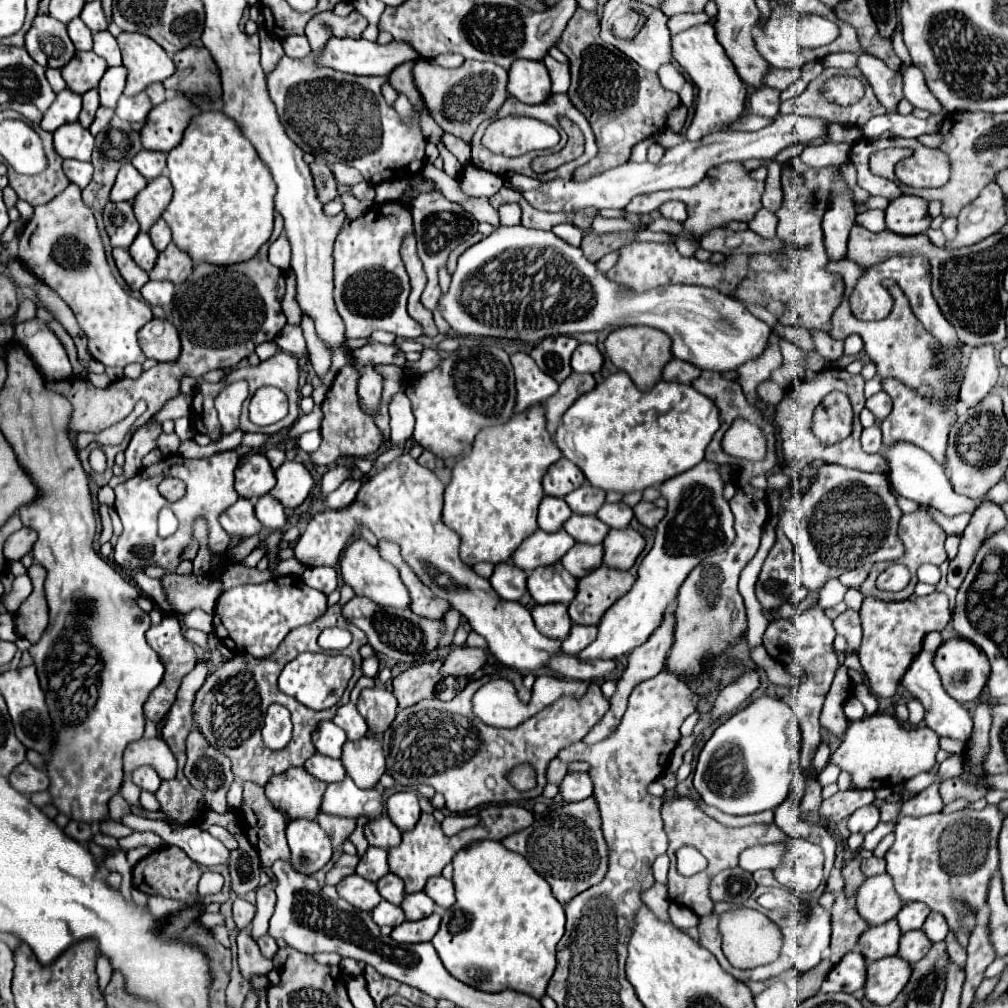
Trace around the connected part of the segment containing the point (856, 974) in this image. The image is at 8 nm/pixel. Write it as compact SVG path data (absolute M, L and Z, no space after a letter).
M850 952L838 962L822 982L822 992L848 992L856 994L866 982L866 962L860 952Z

